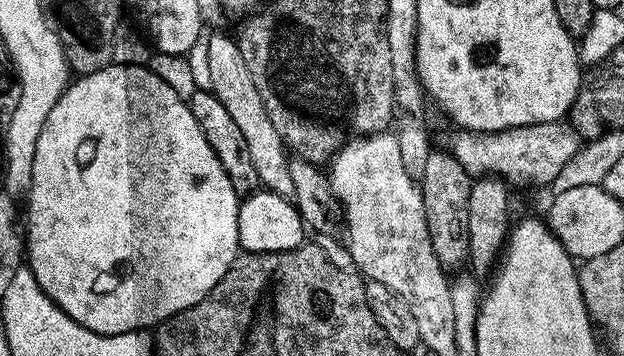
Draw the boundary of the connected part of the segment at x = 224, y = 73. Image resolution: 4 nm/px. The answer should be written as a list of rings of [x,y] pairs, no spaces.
[[[216,32],[209,38],[208,45],[206,44],[207,40],[203,45],[204,68],[208,71],[207,87],[234,117],[234,123],[239,127],[250,150],[254,170],[258,170],[261,185],[274,194],[292,198],[295,192],[288,166],[289,153],[278,130],[274,130],[274,122],[270,122],[270,114],[266,114],[262,94],[258,94],[258,86],[254,86],[254,74],[250,74],[250,66],[246,66],[246,58],[242,58],[239,43],[233,37],[231,40],[224,32]]]

